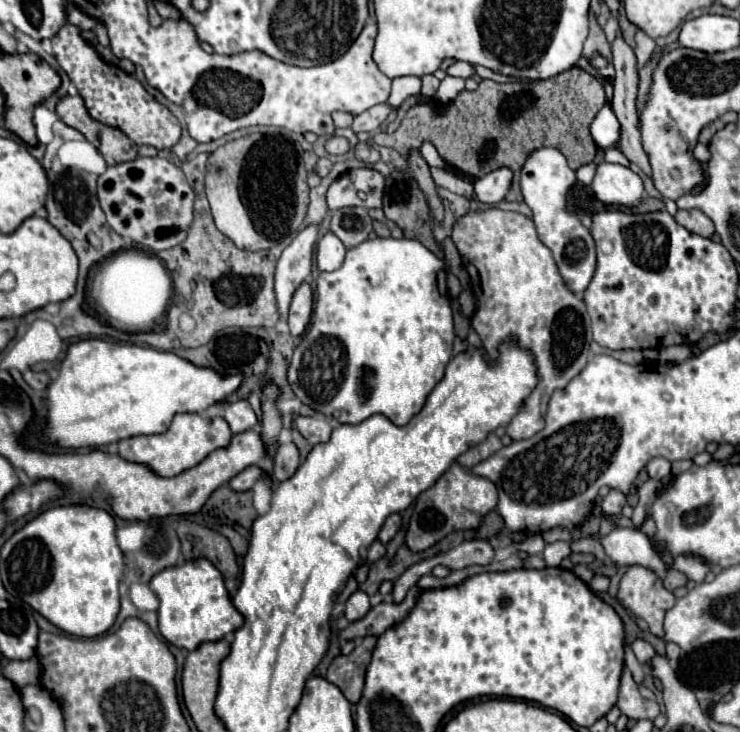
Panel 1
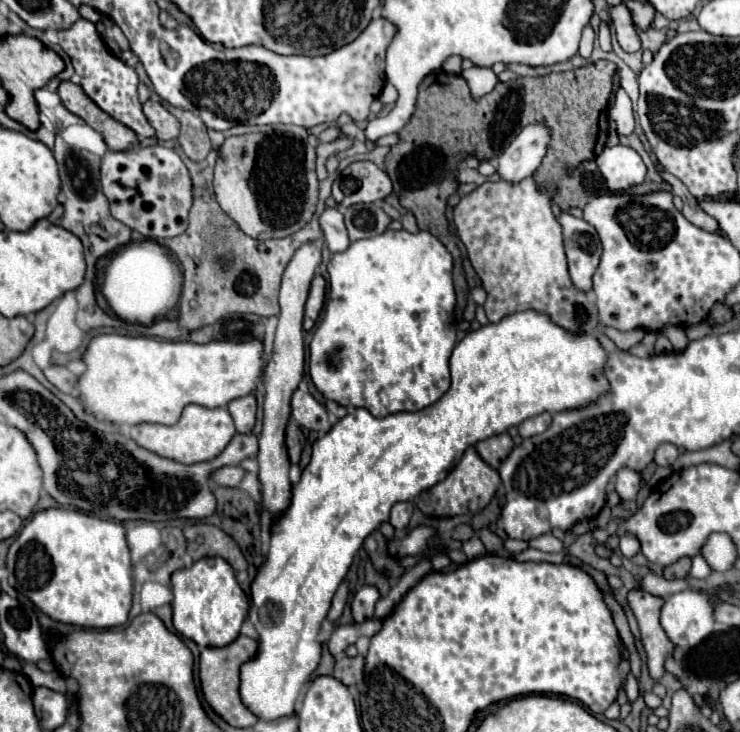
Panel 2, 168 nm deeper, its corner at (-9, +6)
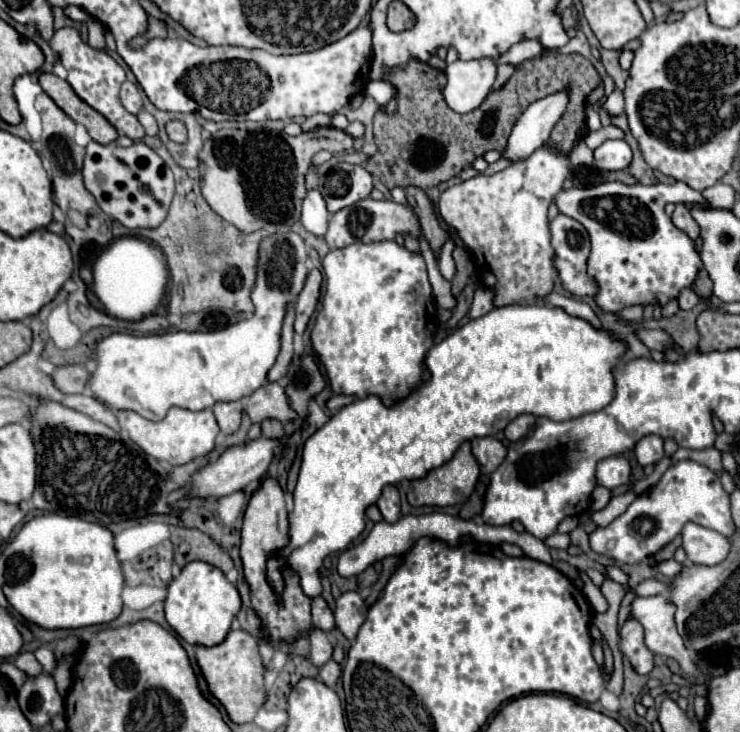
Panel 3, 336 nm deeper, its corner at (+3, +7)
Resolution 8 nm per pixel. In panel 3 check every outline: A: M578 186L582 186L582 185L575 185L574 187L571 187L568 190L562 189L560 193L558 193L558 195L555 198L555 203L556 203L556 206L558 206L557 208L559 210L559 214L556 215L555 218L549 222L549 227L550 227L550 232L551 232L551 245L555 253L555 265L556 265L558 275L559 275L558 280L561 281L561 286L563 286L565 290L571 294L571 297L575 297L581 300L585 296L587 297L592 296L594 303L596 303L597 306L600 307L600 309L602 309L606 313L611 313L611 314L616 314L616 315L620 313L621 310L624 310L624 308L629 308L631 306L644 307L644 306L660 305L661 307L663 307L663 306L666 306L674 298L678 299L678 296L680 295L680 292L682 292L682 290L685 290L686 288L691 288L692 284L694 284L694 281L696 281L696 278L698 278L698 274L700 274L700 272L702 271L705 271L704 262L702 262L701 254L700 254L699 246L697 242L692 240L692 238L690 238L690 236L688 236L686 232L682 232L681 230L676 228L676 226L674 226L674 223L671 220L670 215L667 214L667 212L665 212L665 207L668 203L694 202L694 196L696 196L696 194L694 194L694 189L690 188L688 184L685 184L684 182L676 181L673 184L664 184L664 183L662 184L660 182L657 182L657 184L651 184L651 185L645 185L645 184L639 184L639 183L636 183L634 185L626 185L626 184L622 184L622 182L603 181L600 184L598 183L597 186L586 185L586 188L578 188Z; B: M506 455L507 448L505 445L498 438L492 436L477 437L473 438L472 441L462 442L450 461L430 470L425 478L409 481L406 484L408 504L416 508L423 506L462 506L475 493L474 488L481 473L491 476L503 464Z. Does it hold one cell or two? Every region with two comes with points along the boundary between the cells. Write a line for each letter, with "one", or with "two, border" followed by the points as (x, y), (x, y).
A: two, border (559, 213), (575, 219), (587, 232), (590, 248), (586, 272), (596, 285), (593, 296)
B: two, border (470, 441), (470, 451), (481, 472)

